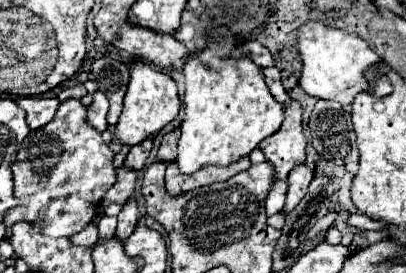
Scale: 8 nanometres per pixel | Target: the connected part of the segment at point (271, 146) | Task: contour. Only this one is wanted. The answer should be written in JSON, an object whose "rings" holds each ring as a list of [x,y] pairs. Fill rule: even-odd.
{"rings":[[[267,67],[263,69],[263,75],[267,81],[267,87],[271,89],[271,95],[285,109],[285,121],[281,129],[273,133],[273,137],[267,137],[265,141],[261,141],[259,145],[265,159],[275,167],[275,181],[279,181],[279,179],[287,179],[293,167],[305,163],[307,141],[301,129],[301,105],[285,93],[281,85],[279,69]]]}

